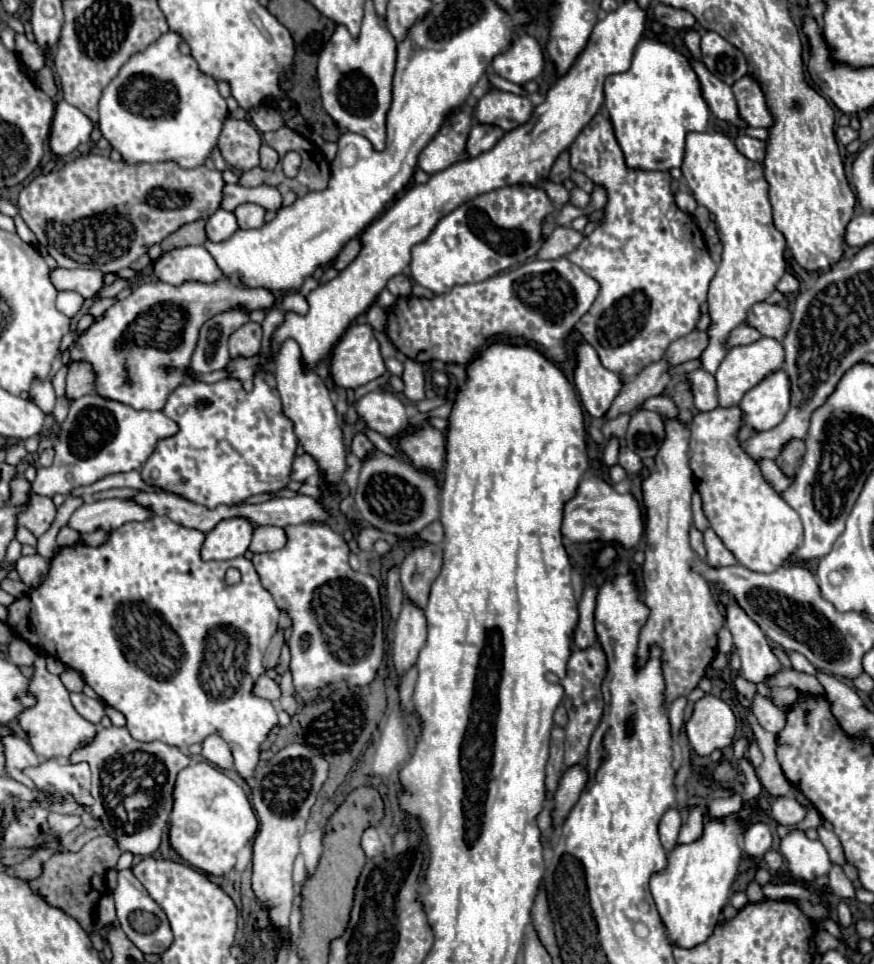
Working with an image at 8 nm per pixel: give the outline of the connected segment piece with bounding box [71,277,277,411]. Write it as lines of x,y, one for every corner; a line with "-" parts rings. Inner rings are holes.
219,279
215,283
199,283
199,281
187,281
183,285
169,285
163,281
151,281
141,283
133,289
133,293
117,301
113,307
107,309
103,319
93,321
93,325
81,333
71,349
71,361
73,363
91,363
91,369
95,371
95,393
103,399
125,403
133,409
157,409
161,411
167,403
167,397
171,391
175,391
181,383
189,379
189,361
195,351
195,343
199,339
199,329
211,315
219,315
223,311
243,307
247,313
251,311
265,311
275,307
277,299
269,289
257,287
241,287
229,279

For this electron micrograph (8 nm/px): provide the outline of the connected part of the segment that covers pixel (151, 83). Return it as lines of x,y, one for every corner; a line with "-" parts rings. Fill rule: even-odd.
165,33
143,53
133,55
119,71
119,75
105,87
99,101
99,129
111,147
121,153
127,163
157,163
175,161
185,169
203,165
211,157
211,149
217,145
223,119
227,119
227,103
217,91
217,81
199,71
199,65
191,55
179,51
179,33

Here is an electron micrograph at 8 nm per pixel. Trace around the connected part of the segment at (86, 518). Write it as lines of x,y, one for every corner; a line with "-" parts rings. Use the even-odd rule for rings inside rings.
103,499
83,503
69,519
69,527
79,533
91,533
97,529
113,531
129,521
151,519
151,509
135,503
135,499

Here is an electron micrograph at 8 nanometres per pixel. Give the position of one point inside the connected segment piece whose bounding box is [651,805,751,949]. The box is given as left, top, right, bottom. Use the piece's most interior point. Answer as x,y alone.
690,893

